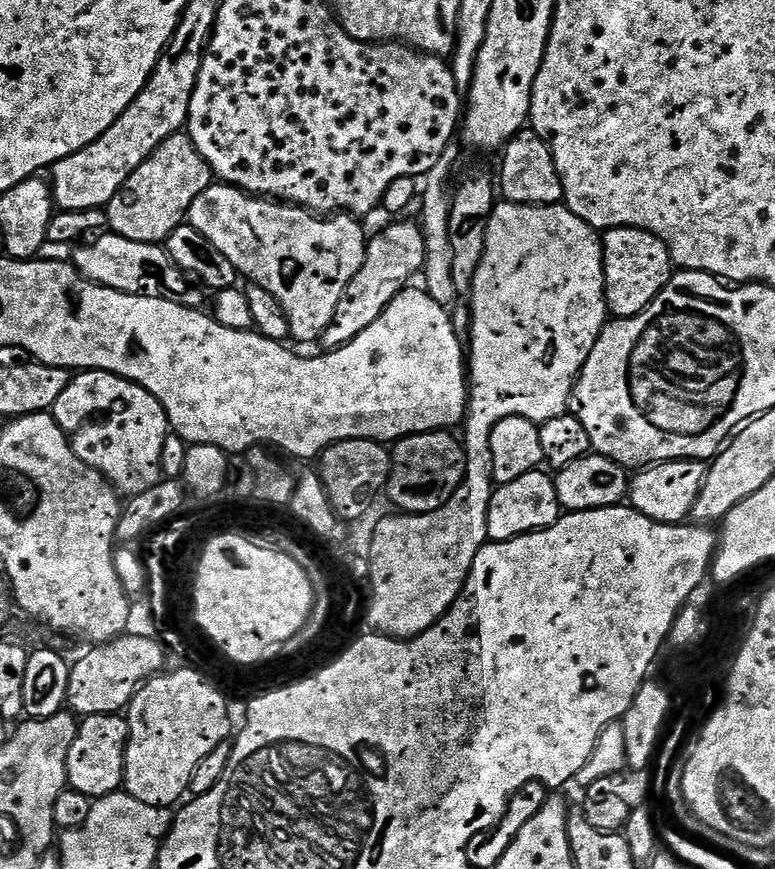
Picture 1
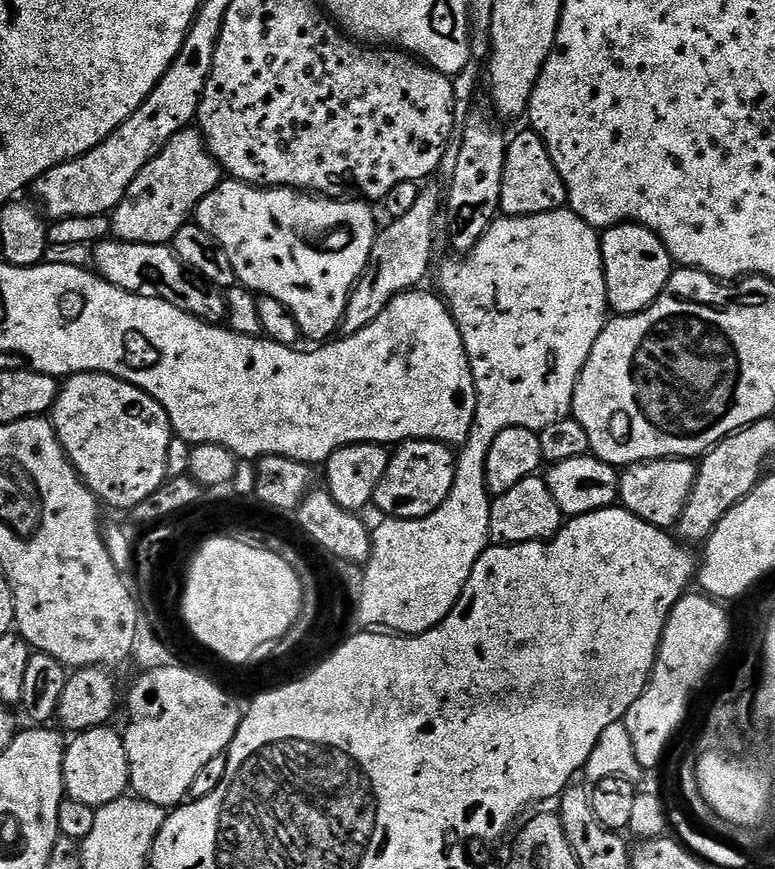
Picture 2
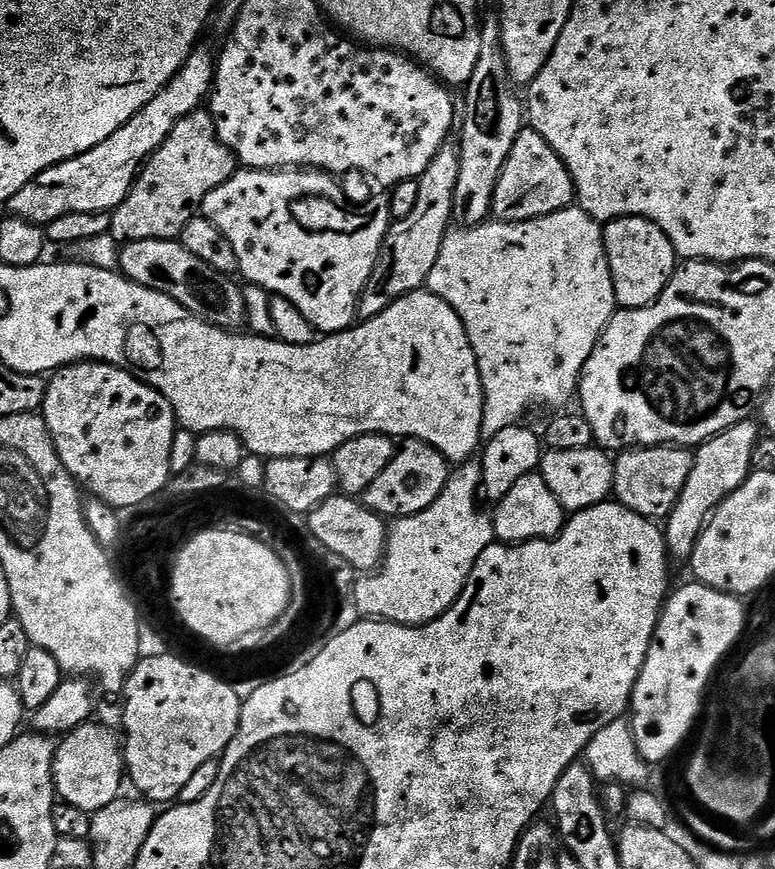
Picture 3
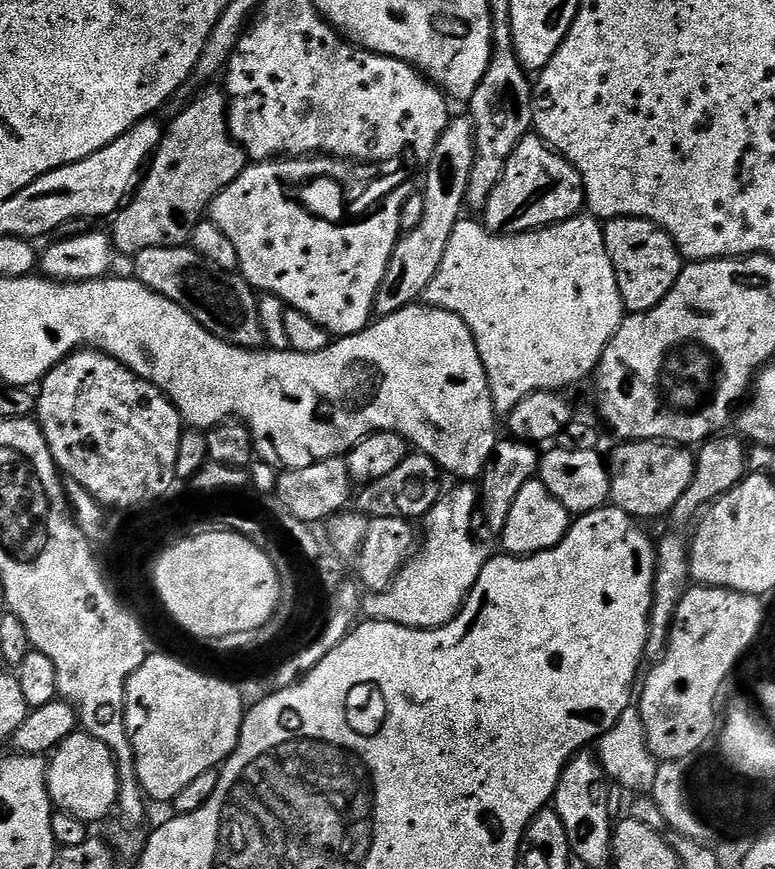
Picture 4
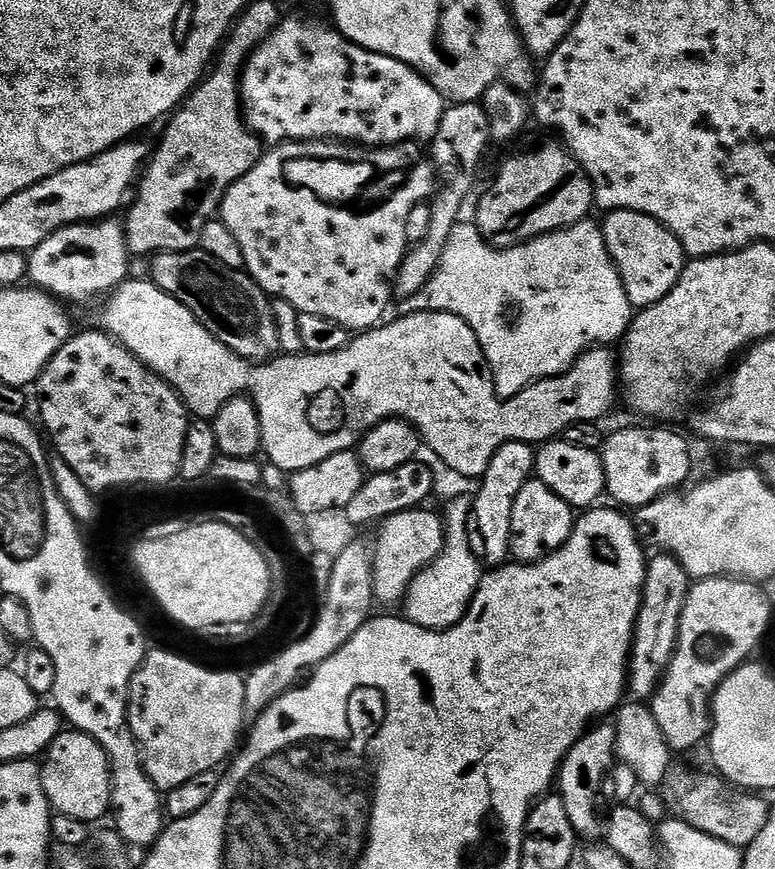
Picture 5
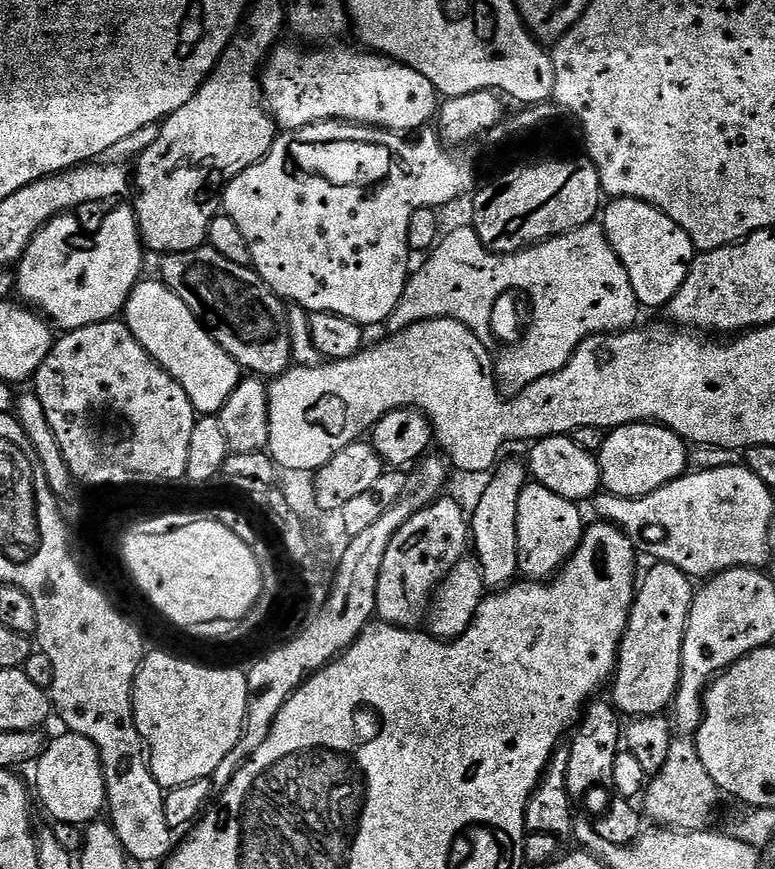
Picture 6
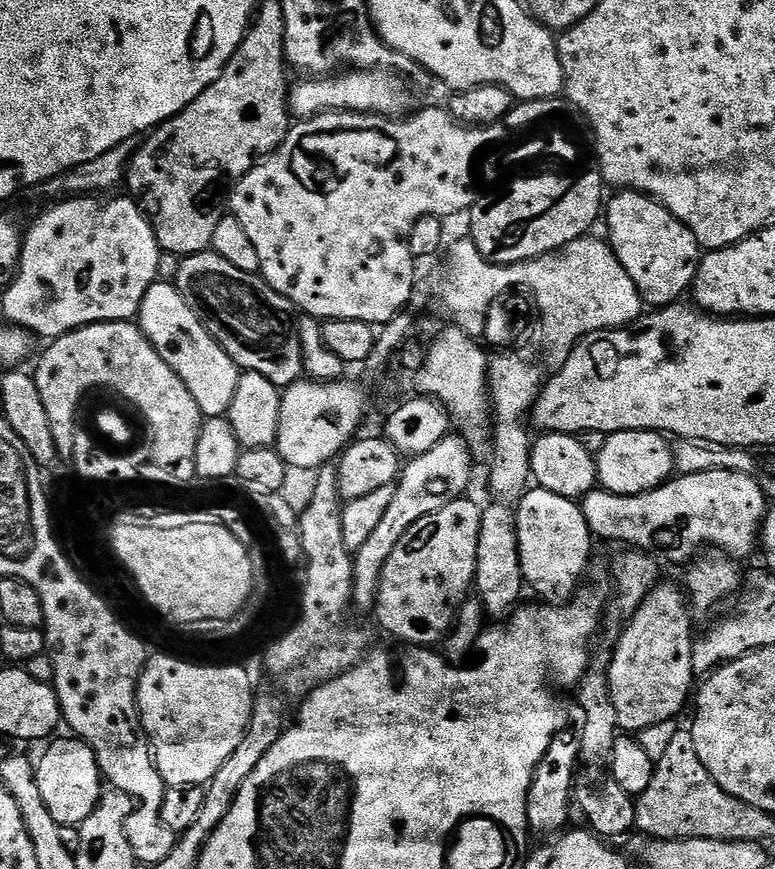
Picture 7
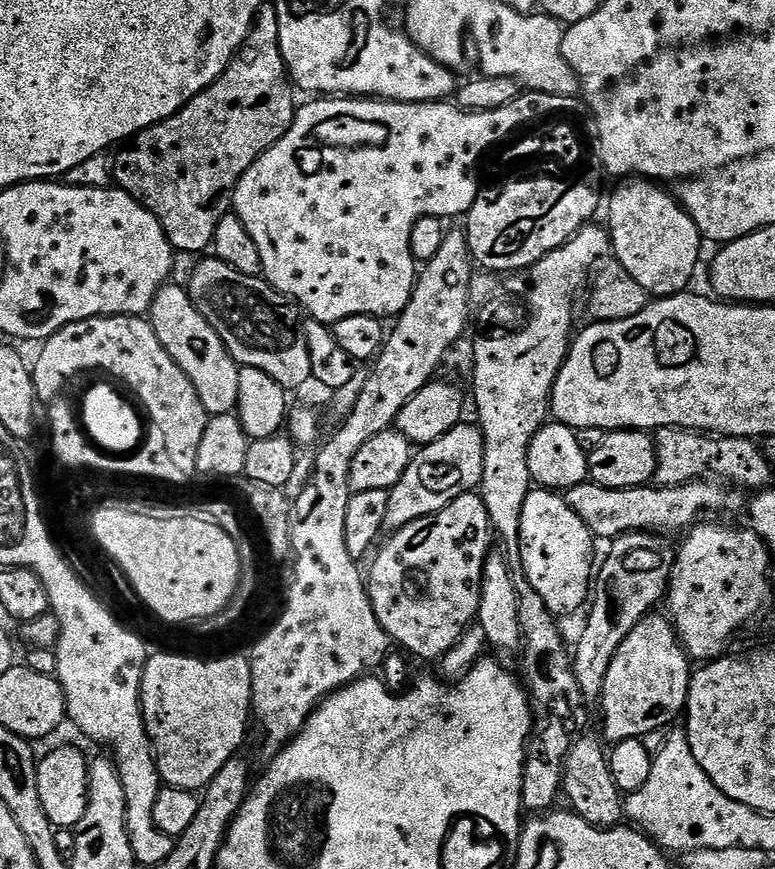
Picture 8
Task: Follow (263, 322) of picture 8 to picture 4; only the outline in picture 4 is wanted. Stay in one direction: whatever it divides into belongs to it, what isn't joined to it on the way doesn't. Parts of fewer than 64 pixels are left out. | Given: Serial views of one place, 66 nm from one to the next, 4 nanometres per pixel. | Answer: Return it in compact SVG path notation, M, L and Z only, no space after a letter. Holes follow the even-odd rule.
M191 246L142 250L136 253L134 263L135 279L182 306L210 334L239 348L260 350L265 347L262 318L258 318L258 296L243 276L214 266Z

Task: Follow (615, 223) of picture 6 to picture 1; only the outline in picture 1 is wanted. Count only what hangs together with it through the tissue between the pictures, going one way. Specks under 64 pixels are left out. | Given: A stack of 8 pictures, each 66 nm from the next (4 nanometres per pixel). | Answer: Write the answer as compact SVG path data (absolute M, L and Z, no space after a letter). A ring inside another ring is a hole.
M610 228L603 233L604 245L604 293L608 303L608 311L613 317L623 318L637 316L642 310L654 302L654 298L668 285L674 275L672 255L668 247L654 234L641 228Z

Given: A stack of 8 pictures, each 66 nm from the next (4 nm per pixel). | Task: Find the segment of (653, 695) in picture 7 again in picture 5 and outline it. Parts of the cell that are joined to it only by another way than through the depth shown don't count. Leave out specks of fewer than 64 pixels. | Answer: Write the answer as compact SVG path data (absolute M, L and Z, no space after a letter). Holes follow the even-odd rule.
M656 554L656 557L653 555L649 559L640 613L636 619L636 633L632 635L632 655L628 661L626 688L637 701L644 702L651 698L664 680L672 655L676 653L678 626L689 587L689 574L676 561L676 557Z

